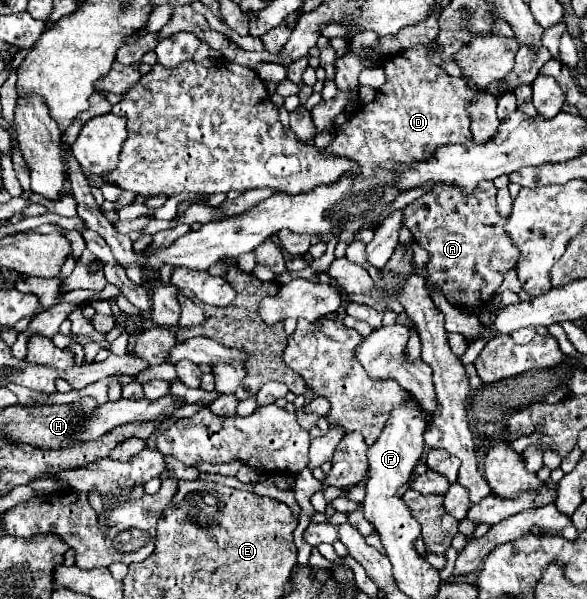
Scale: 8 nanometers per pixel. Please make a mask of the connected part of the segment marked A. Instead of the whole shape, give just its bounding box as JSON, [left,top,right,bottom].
[404,181,520,313]

